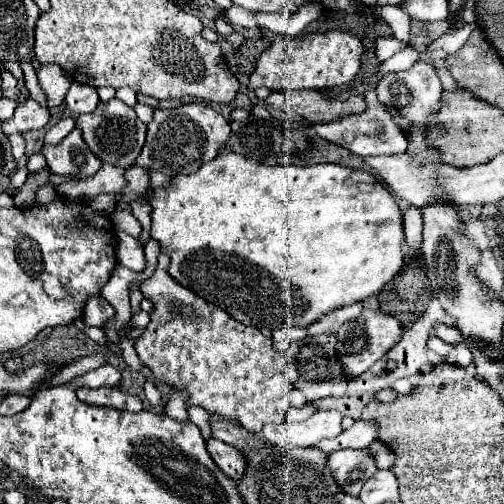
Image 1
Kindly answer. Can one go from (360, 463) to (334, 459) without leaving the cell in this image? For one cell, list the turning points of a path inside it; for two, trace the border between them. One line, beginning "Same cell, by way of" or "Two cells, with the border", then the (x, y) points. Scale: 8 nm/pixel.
Same cell, by way of (347, 461)

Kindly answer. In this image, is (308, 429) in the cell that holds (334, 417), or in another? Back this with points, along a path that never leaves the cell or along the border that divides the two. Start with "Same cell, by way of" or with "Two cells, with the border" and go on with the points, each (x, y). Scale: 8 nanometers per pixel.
Same cell, by way of (321, 426)

